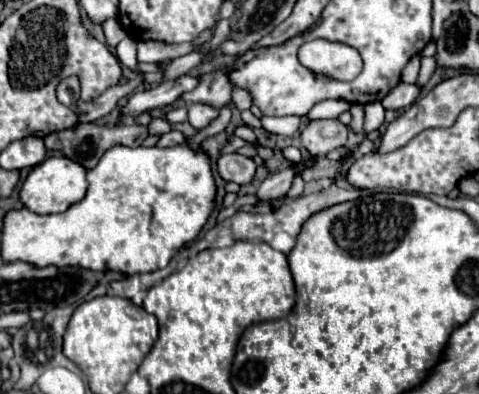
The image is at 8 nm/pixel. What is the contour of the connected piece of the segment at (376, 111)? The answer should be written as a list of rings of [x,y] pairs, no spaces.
[[[368,103],[364,105],[364,133],[370,133],[374,129],[378,129],[384,123],[384,107],[382,103]]]

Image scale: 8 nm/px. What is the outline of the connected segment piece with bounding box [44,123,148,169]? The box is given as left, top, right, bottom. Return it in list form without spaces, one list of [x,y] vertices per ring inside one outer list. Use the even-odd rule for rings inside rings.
[[[82,123],[76,129],[68,129],[68,131],[58,131],[52,133],[48,137],[44,137],[46,149],[50,151],[58,151],[64,157],[80,163],[84,169],[92,169],[96,167],[96,163],[100,161],[100,157],[114,145],[128,145],[128,147],[138,147],[142,145],[142,141],[148,137],[148,129],[136,123],[118,123],[118,125],[98,125],[98,123]]]

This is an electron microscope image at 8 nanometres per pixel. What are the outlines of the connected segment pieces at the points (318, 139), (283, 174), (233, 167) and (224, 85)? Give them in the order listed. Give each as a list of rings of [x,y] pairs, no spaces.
[[[338,119],[310,121],[302,131],[302,145],[312,155],[326,155],[338,147],[344,147],[348,139],[348,127]]]
[[[282,169],[282,171],[274,173],[274,175],[268,175],[268,177],[262,181],[262,185],[260,185],[258,193],[256,193],[258,201],[282,199],[282,197],[288,193],[288,189],[292,187],[292,177],[294,177],[294,173],[296,173],[294,169]]]
[[[232,153],[232,155],[222,155],[218,159],[218,173],[222,175],[224,181],[234,181],[234,183],[250,183],[256,173],[256,163],[250,157]]]
[[[214,71],[214,73],[204,73],[200,75],[200,83],[194,91],[190,91],[188,95],[182,95],[182,99],[190,105],[190,103],[206,103],[214,109],[222,109],[230,103],[230,93],[232,93],[232,85],[228,83],[228,75],[224,75],[224,71]]]

